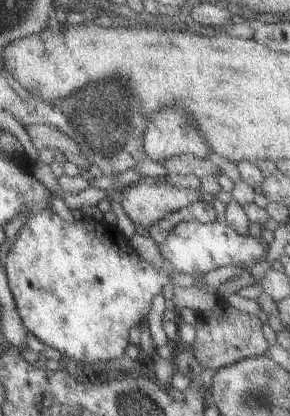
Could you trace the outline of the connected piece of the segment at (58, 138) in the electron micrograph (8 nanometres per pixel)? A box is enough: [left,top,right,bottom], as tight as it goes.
[25,123,91,169]

